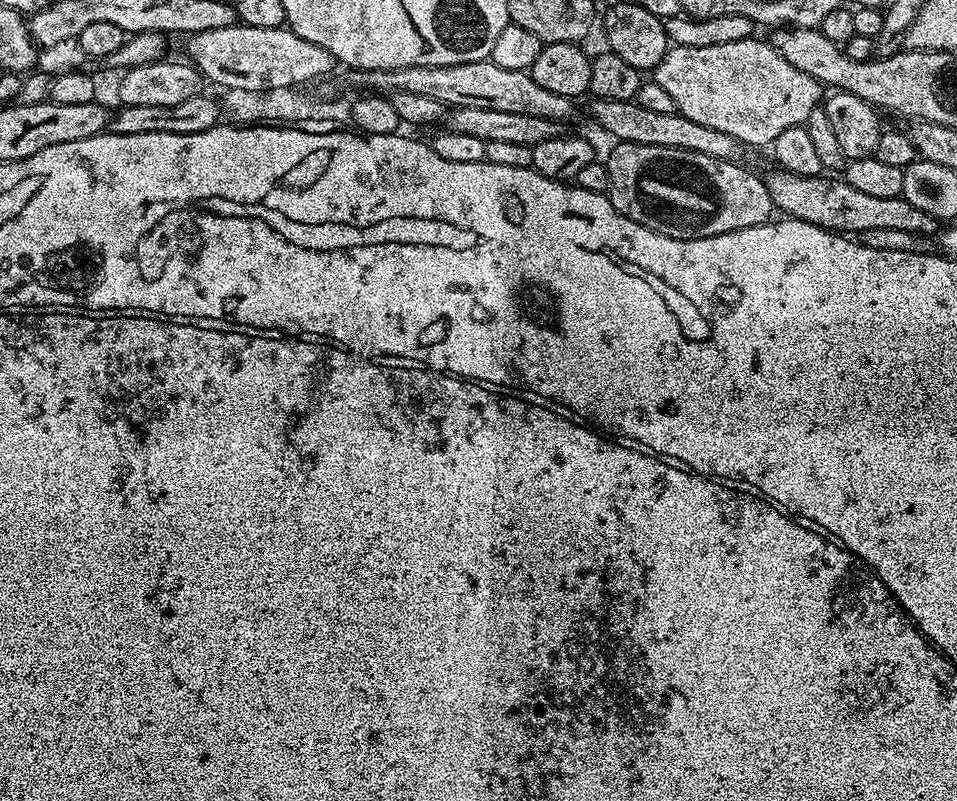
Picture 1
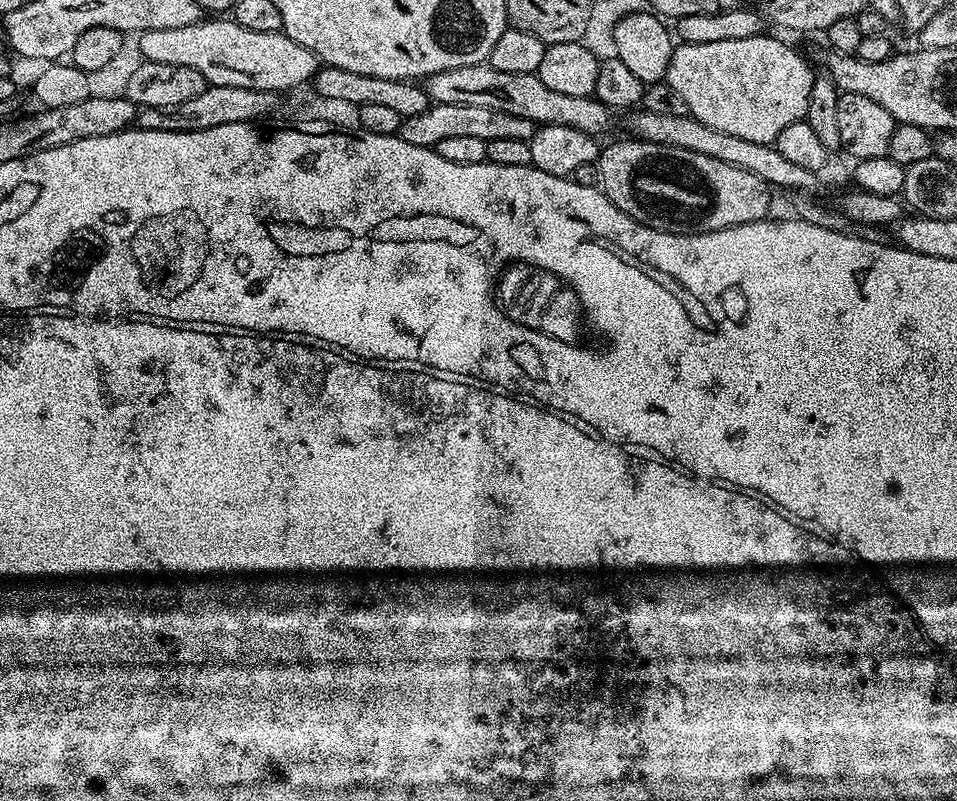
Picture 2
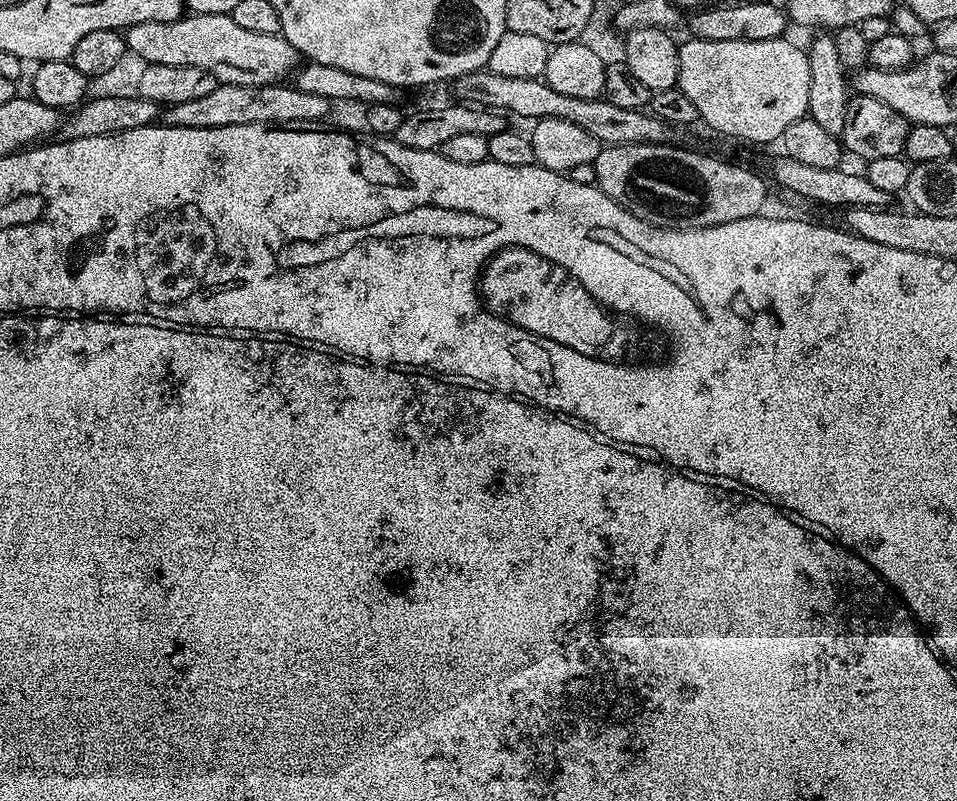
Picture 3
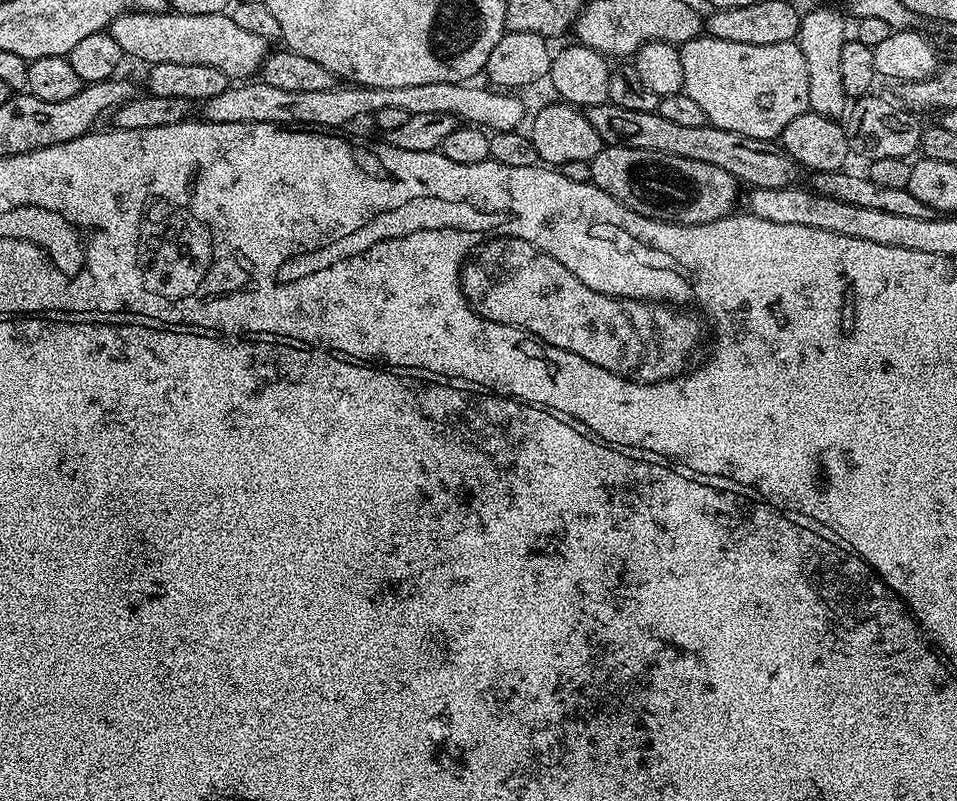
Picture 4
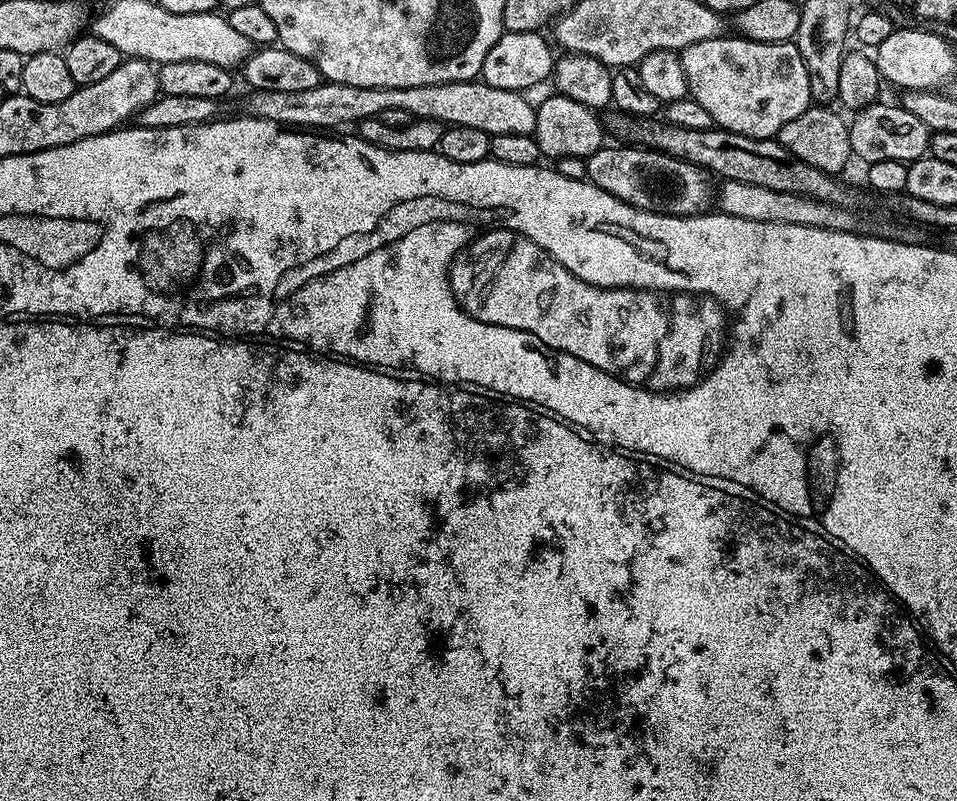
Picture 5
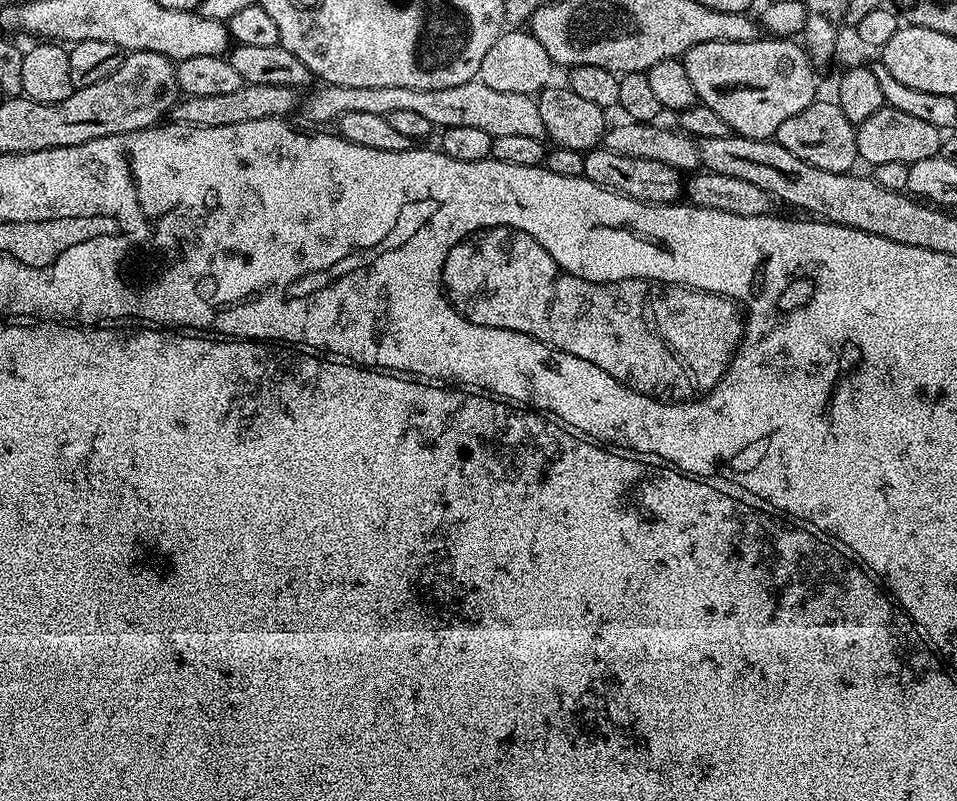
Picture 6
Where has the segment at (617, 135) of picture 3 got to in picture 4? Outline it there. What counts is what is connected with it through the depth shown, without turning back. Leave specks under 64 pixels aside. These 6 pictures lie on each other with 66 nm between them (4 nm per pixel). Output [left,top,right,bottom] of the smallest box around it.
[586,104,798,188]

